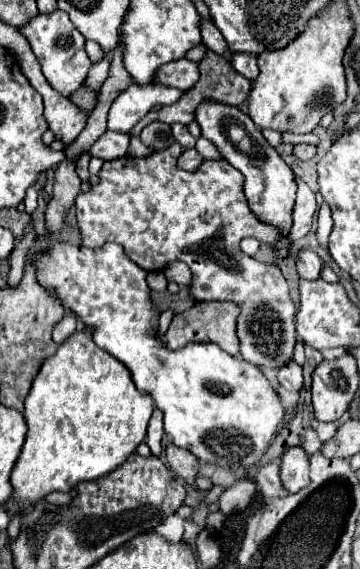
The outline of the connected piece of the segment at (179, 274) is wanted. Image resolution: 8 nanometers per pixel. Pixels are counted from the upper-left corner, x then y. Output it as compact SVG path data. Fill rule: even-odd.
M175 261L175 263L169 263L169 265L165 267L165 277L167 277L167 281L175 281L175 283L179 283L181 287L187 287L187 285L191 285L193 273L191 273L191 269L189 269L185 263Z

